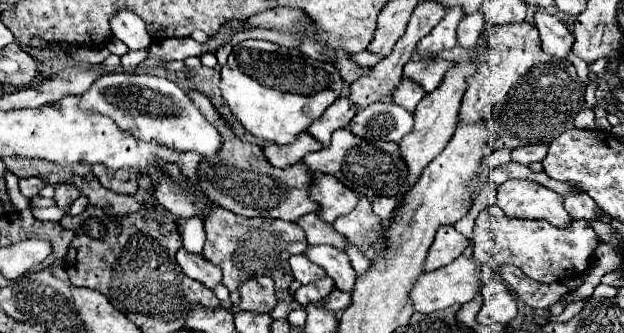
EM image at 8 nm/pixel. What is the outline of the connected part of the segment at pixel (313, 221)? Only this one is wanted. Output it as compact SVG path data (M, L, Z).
M309 213L309 215L301 217L297 223L303 227L309 245L331 245L331 247L345 249L347 239L341 233L337 233L333 229L333 225L319 219L317 213Z

